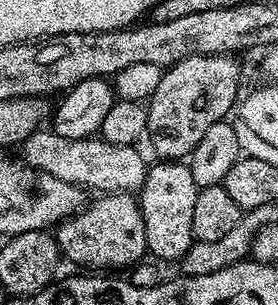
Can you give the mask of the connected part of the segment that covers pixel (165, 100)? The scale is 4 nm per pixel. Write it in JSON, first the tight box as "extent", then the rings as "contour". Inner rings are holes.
{"extent":[146,54,242,161],"contour":[[[233,54],[193,55],[165,68],[146,109],[146,135],[150,147],[162,161],[186,161],[200,145],[204,133],[212,125],[223,122],[239,102],[238,86],[242,83],[242,67]]]}

